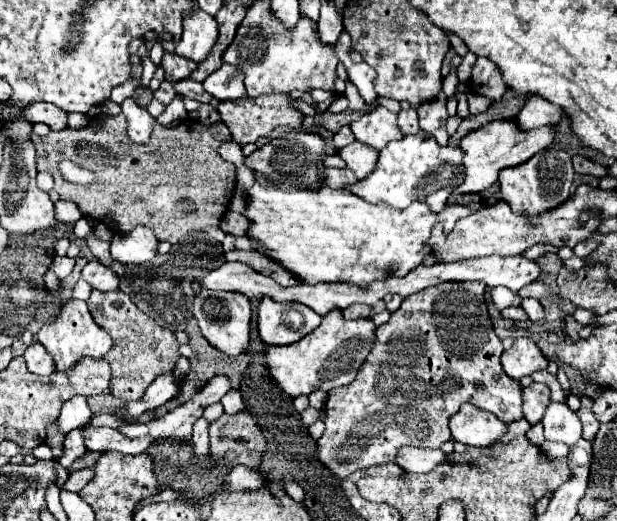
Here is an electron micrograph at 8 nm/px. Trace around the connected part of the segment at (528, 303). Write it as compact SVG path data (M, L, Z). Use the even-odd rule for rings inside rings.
M524 298L522 300L522 308L526 310L526 314L528 314L528 318L532 322L544 320L544 310L542 310L542 306L540 306L540 302L536 298Z

